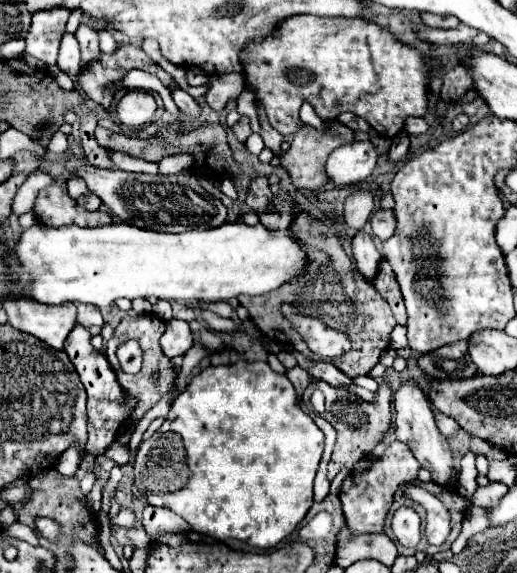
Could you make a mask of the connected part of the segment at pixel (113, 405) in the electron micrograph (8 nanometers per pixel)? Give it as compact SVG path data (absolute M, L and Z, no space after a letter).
M77 324L71 330L71 334L65 340L65 352L67 352L69 360L73 362L77 374L79 374L85 390L87 390L87 414L89 414L87 430L89 430L89 440L87 440L85 450L87 450L87 454L101 456L115 442L121 424L131 416L131 412L133 412L133 408L137 406L139 400L125 394L125 390L117 382L117 374L111 368L107 356L91 346L91 334L89 334L87 328Z

